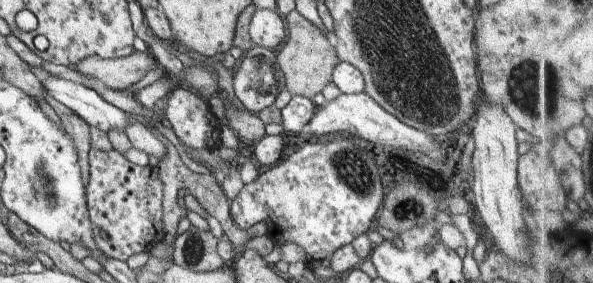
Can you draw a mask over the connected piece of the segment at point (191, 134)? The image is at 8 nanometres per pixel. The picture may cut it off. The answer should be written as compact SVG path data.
M190 88L171 90L165 117L186 148L214 150L222 146L220 126L207 101Z

